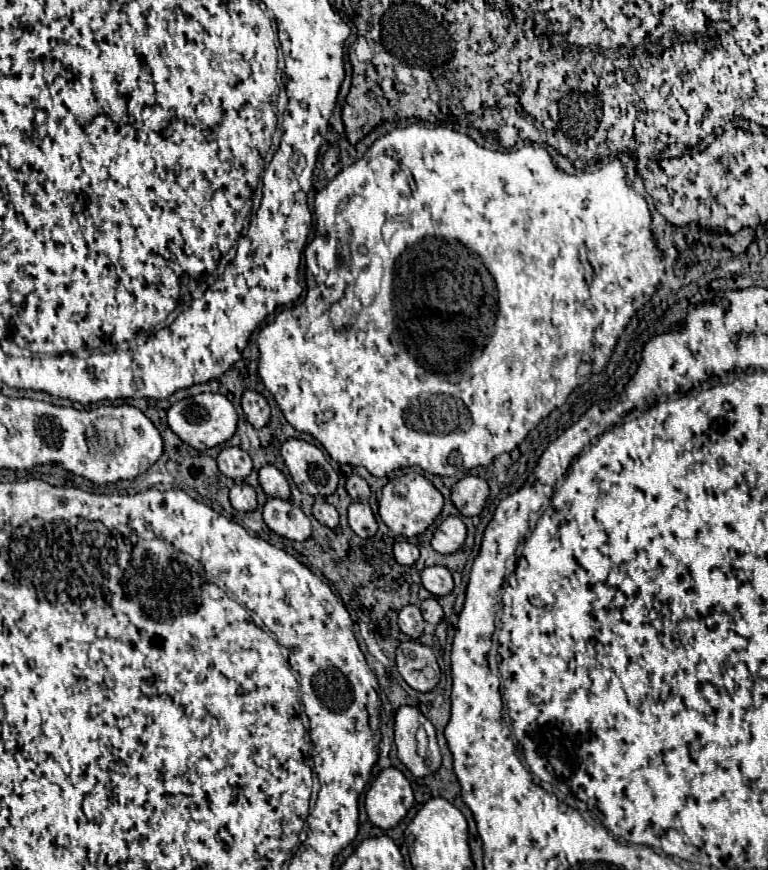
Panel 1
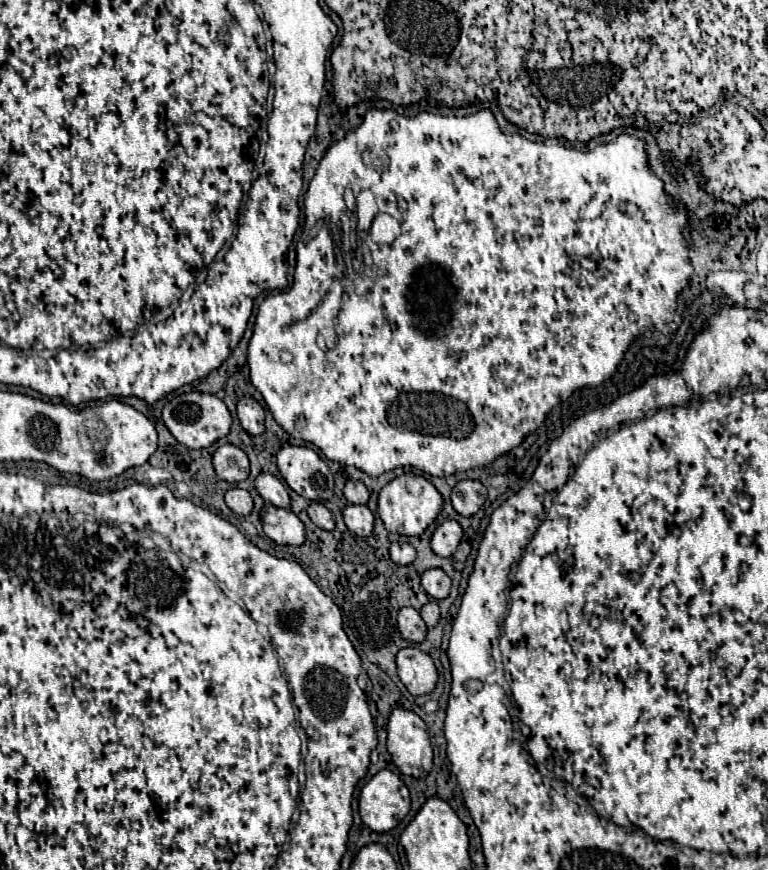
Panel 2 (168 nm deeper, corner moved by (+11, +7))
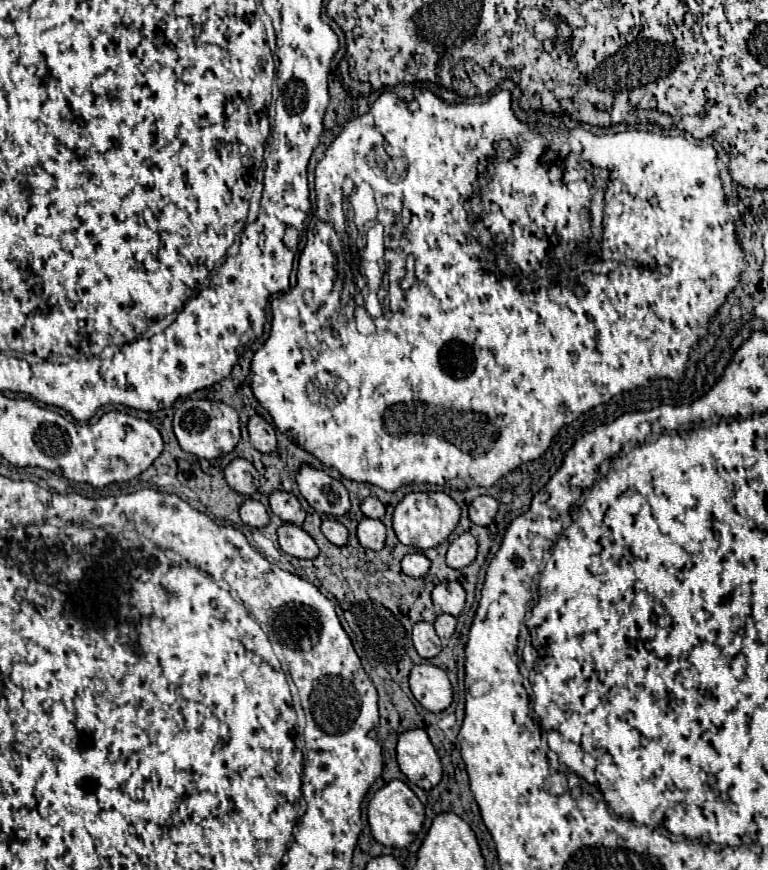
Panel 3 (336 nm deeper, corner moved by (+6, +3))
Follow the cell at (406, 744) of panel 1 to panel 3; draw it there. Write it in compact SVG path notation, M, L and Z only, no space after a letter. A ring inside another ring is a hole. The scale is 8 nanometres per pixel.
M422 728L406 730L398 736L398 764L408 780L424 790L434 788L442 778L440 758Z

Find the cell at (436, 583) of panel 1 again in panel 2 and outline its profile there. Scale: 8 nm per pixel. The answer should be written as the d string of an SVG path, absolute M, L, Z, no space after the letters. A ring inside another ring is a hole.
M433 568L433 570L427 570L423 576L421 576L421 586L423 590L435 598L435 600L443 600L449 596L451 592L451 578L439 570L439 568Z

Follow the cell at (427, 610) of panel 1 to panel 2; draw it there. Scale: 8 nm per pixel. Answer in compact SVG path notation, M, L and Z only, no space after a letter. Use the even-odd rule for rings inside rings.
M435 600L427 602L427 604L421 608L419 614L421 614L421 618L425 620L425 624L427 624L429 628L437 626L437 622L439 622L439 618L441 618L441 612L439 612L439 606L437 606Z

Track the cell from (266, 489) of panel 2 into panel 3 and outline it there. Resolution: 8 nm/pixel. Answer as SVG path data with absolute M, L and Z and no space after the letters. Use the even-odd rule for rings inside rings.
M272 492L270 494L270 508L276 516L280 516L284 522L290 522L290 524L302 524L304 522L304 510L298 502L298 498L290 492Z

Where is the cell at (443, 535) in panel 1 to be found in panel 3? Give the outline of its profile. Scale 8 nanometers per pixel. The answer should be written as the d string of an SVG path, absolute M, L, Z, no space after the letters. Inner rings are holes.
M468 532L460 534L456 540L452 540L448 552L446 552L446 564L450 568L464 568L476 558L476 538Z

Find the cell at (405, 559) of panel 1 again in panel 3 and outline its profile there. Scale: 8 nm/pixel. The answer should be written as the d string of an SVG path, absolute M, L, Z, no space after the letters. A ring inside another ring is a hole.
M422 552L406 554L404 560L402 560L402 570L404 570L404 574L408 574L408 576L420 578L420 576L424 576L424 574L430 570L430 560L428 560Z

